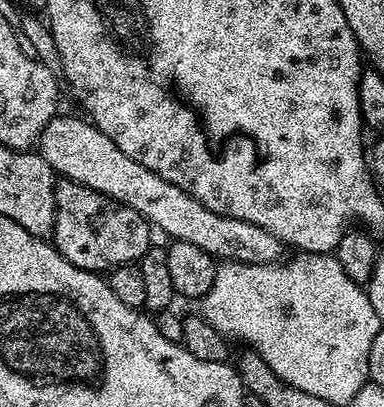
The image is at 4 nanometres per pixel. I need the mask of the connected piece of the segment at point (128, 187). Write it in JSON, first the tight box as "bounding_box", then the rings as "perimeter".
{"bounding_box":[39,114,282,264],"perimeter":[[[64,114],[53,116],[51,122],[41,131],[39,151],[43,158],[47,158],[47,162],[53,167],[53,171],[58,177],[74,180],[77,184],[83,184],[91,190],[115,198],[120,204],[126,204],[139,210],[142,218],[149,221],[156,231],[158,228],[159,231],[166,232],[173,240],[192,242],[195,246],[207,250],[214,258],[243,260],[251,264],[275,264],[282,259],[281,241],[275,239],[271,234],[267,234],[267,230],[263,230],[259,226],[251,226],[251,222],[227,218],[223,214],[215,214],[211,210],[207,210],[207,206],[203,206],[203,202],[199,202],[179,186],[167,182],[159,174],[147,170],[147,166],[135,162],[135,158],[123,154],[123,150],[119,150],[119,146],[115,146],[115,142],[111,142],[111,138],[107,138],[107,134],[99,131],[88,119],[78,116],[64,116]]]}

